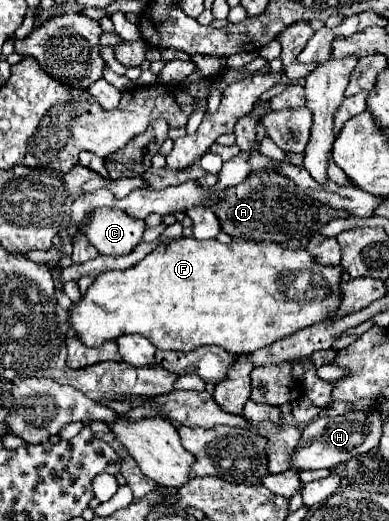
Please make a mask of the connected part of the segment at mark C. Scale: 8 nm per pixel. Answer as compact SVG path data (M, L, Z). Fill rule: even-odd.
M95 209L83 223L85 237L101 255L127 255L141 241L145 221L119 209Z

